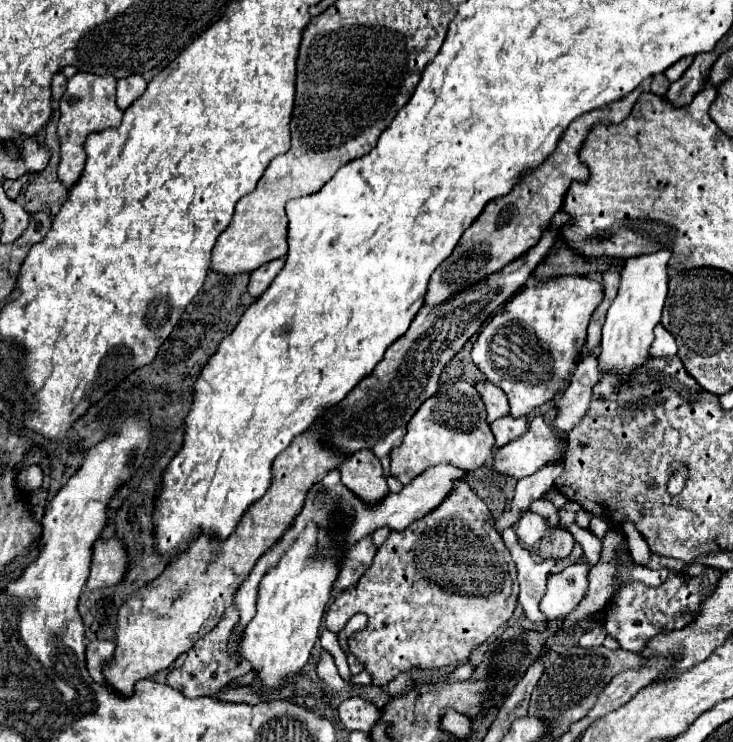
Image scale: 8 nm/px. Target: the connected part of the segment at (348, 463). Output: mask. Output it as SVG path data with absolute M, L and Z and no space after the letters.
M372 450L350 454L344 464L340 464L340 472L342 482L364 502L376 502L388 494L382 464Z

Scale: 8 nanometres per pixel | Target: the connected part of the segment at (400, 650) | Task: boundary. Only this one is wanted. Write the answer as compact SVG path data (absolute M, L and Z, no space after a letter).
M456 480L452 492L438 508L414 520L404 532L390 532L388 540L378 548L372 566L354 586L354 596L338 596L330 604L324 624L330 632L340 632L354 614L366 614L368 626L348 638L348 652L364 664L374 686L386 686L394 676L414 666L438 670L468 662L470 654L512 616L516 600L516 564L494 528L494 516L466 480Z

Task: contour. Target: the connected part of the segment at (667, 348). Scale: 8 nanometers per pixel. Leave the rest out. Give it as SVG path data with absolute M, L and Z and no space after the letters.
M658 324L658 326L654 328L654 336L656 336L656 338L654 338L652 348L650 348L650 354L652 354L652 356L676 356L678 346L676 346L672 334L670 334L662 324Z

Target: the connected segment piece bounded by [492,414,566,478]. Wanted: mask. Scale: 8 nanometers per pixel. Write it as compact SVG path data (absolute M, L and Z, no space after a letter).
M536 414L536 418L530 422L528 430L518 436L516 440L508 442L508 446L502 446L496 450L494 454L494 472L498 476L512 476L512 478L524 478L534 474L538 468L542 468L544 464L550 462L558 462L566 452L566 444L560 436L556 436L556 432L544 424L544 416Z

